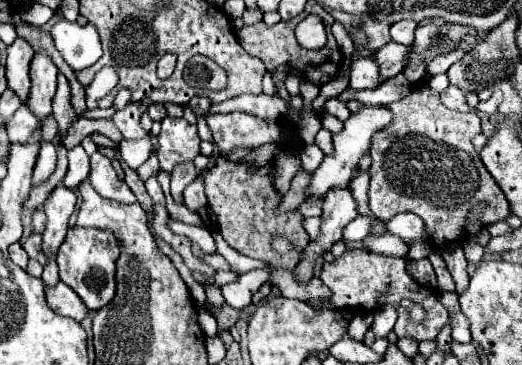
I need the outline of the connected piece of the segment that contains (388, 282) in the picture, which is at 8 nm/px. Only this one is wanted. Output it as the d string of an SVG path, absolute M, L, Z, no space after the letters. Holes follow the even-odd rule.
M348 247L332 263L324 261L322 271L320 271L320 281L324 285L328 285L328 289L332 291L328 303L338 311L340 309L358 309L358 313L366 313L366 311L376 311L384 305L394 305L398 311L398 321L394 325L394 333L398 335L398 339L410 337L418 343L434 341L436 335L440 333L440 329L448 323L448 311L440 303L438 291L424 287L416 279L412 279L412 275L406 271L406 259L404 257L388 257L388 255L368 251L368 249ZM402 299L412 299L412 301L422 303L424 309L428 311L426 323L422 323L422 325L412 323L408 313L398 305Z

